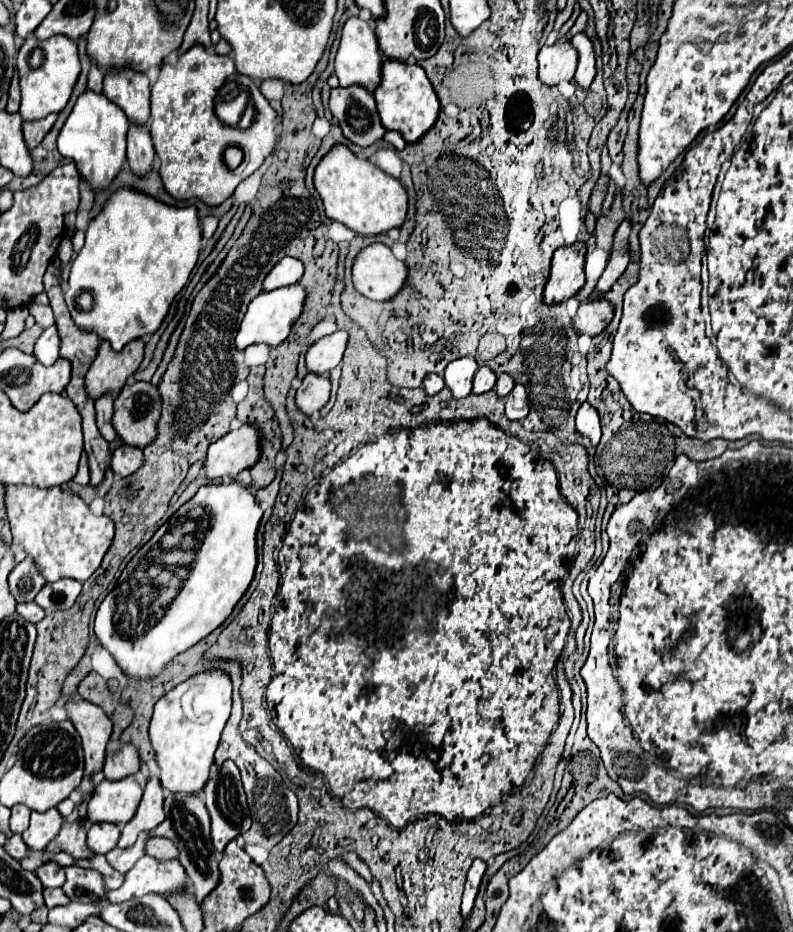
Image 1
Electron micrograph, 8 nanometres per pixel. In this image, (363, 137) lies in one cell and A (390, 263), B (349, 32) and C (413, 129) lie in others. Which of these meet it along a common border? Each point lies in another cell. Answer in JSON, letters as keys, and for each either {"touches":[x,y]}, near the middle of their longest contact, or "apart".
{"A":"apart","B":{"touches":[359,85]},"C":{"touches":[377,112]}}

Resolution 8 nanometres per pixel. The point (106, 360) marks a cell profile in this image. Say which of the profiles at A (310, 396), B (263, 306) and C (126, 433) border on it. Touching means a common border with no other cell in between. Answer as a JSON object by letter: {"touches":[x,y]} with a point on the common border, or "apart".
{"A":"apart","B":"apart","C":{"touches":[121,390]}}

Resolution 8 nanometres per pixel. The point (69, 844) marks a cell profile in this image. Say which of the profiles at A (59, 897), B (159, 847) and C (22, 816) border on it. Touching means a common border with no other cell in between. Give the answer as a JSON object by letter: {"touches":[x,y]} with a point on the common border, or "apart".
{"A":"apart","B":"apart","C":"apart"}

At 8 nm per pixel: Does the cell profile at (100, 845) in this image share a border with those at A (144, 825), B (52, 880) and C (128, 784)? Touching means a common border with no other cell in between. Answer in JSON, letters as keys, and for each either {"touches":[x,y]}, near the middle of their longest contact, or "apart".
{"A":{"touches":[119,837]},"B":"apart","C":{"touches":[106,822]}}

